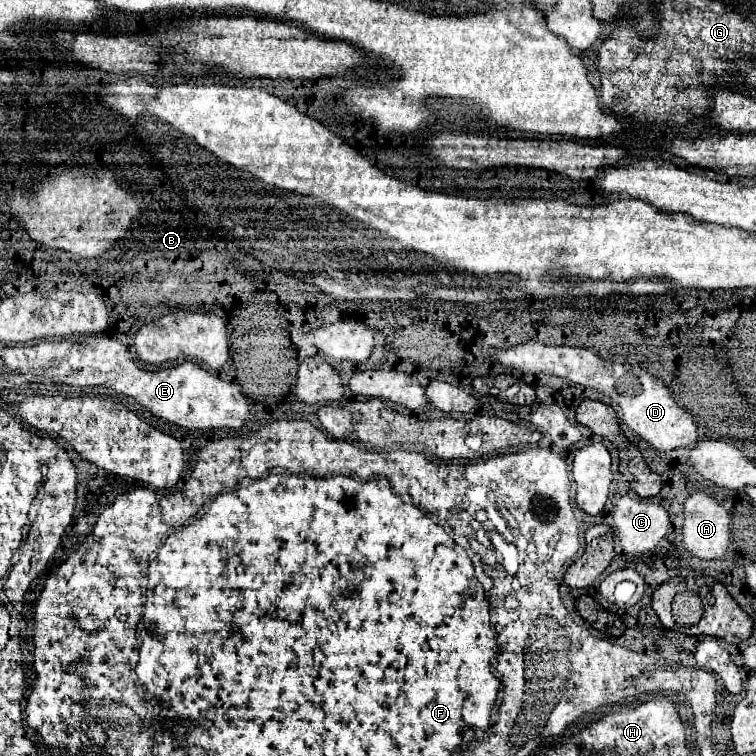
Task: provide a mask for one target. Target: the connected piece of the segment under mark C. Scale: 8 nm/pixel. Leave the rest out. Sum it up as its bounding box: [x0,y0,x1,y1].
[613,498,669,554]

